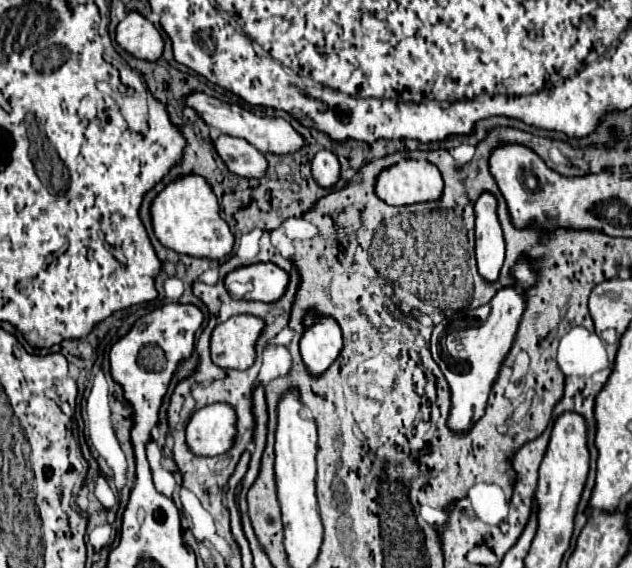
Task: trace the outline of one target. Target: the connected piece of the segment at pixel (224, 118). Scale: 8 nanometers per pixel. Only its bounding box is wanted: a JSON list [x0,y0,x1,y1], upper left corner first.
[188,92,304,154]

